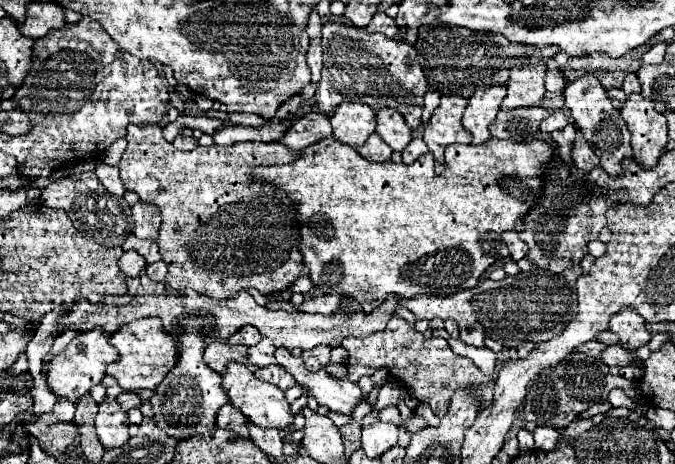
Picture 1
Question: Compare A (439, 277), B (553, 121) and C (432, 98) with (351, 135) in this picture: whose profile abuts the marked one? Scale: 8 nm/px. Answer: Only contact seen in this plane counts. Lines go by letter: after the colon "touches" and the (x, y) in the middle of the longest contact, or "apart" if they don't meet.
A: touches (343, 142)
B: apart
C: apart

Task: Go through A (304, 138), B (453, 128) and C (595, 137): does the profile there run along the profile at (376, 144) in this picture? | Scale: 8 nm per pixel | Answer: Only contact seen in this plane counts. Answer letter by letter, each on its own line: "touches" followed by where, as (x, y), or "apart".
A: apart
B: apart
C: apart

